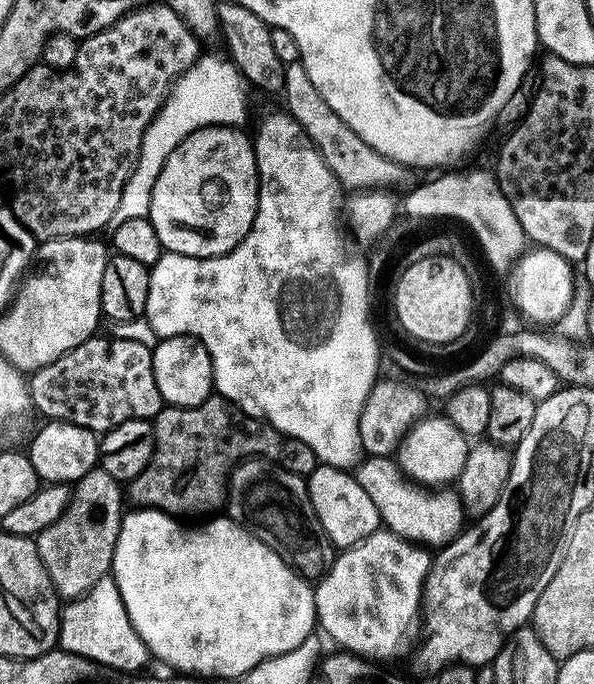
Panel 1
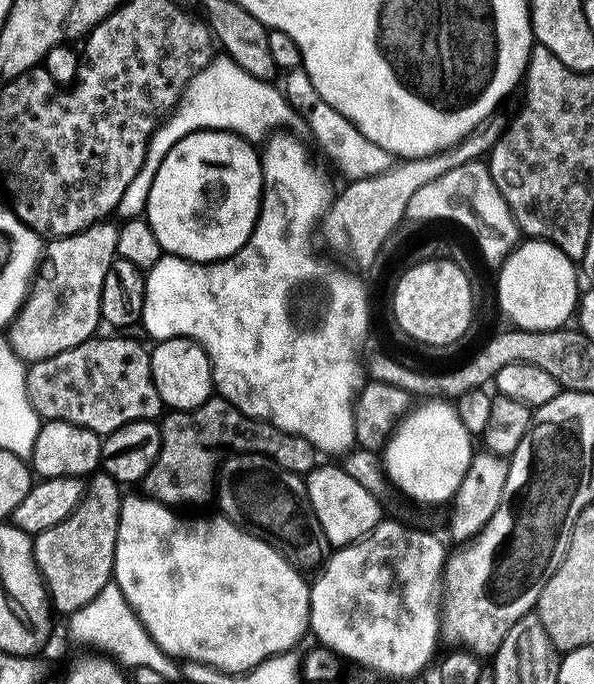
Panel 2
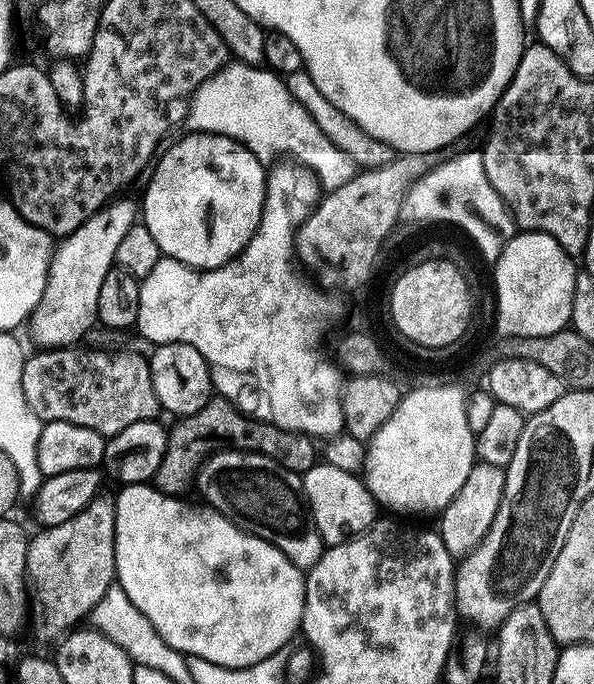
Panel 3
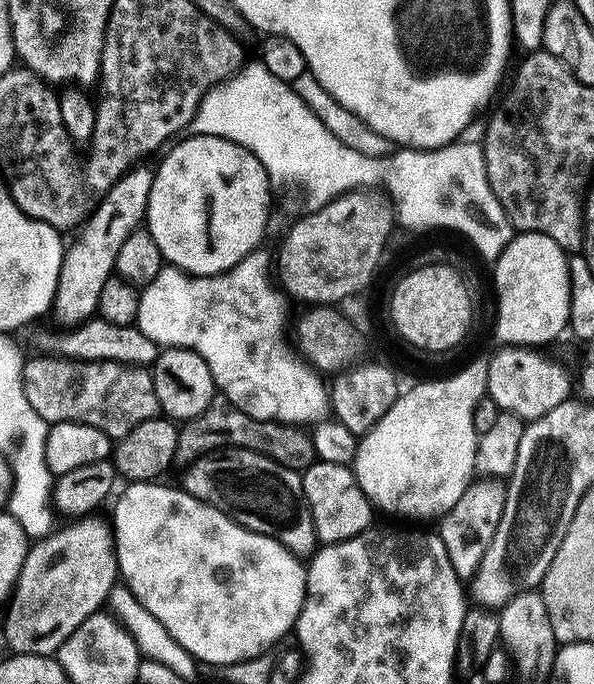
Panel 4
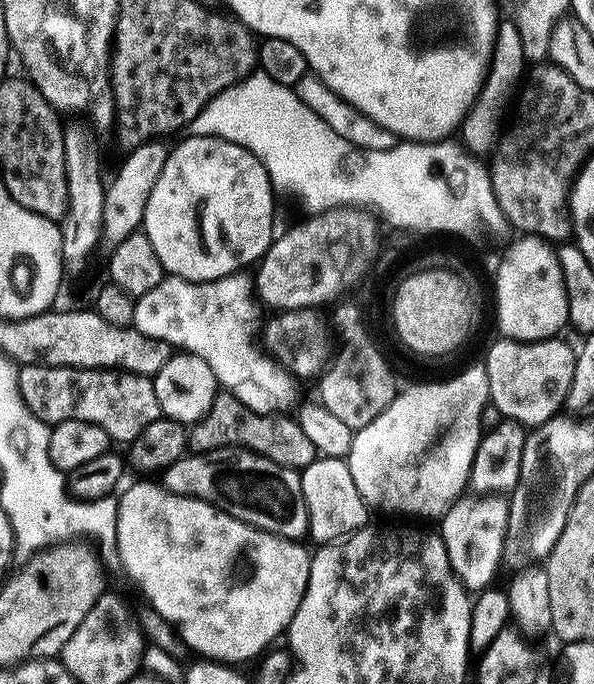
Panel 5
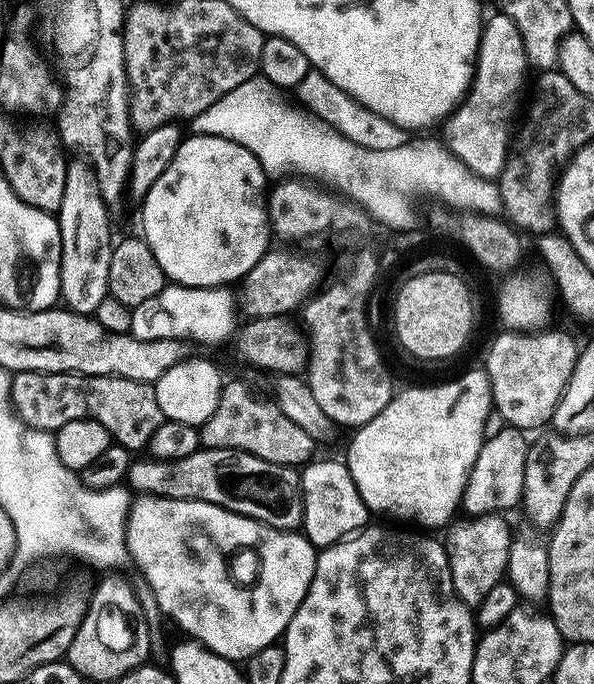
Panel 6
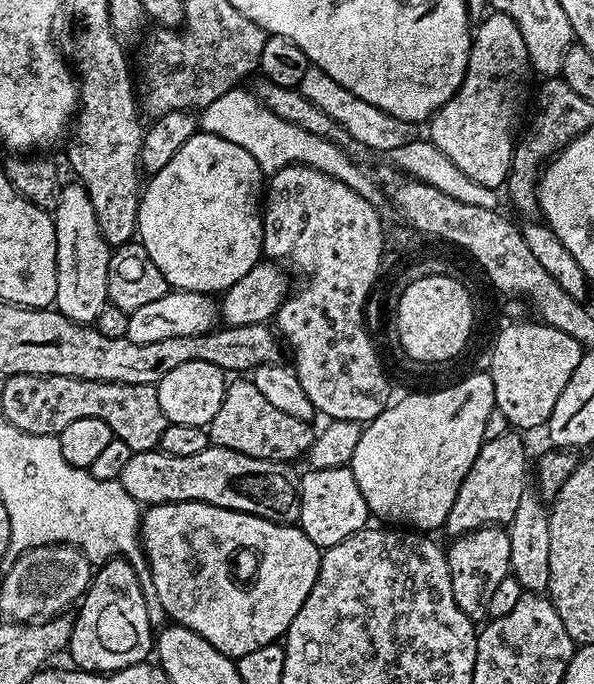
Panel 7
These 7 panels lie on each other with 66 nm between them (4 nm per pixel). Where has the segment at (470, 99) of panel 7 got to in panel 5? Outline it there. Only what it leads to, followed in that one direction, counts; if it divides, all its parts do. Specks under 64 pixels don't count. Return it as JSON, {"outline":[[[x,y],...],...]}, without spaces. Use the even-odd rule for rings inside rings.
{"outline":[[[501,23],[496,31],[496,51],[492,54],[492,67],[489,69],[487,79],[484,80],[484,87],[480,89],[479,96],[464,115],[464,122],[458,129],[459,139],[469,152],[481,154],[480,152],[486,151],[487,153],[493,147],[498,138],[496,126],[500,122],[500,115],[503,114],[507,104],[509,107],[525,72],[526,61],[522,50],[522,38],[513,24]]]}

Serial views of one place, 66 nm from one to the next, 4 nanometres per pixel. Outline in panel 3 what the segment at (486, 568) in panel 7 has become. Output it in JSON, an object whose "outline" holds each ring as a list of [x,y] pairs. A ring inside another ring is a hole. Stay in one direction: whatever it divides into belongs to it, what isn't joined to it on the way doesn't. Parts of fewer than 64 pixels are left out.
{"outline":[[[476,462],[467,475],[466,482],[462,483],[462,488],[439,513],[438,531],[444,539],[446,550],[453,558],[467,557],[468,553],[473,552],[484,541],[484,537],[492,529],[504,493],[504,473],[505,469],[494,464]]]}

